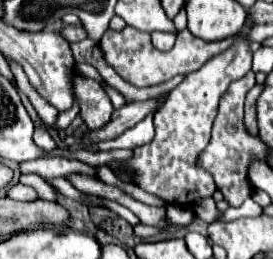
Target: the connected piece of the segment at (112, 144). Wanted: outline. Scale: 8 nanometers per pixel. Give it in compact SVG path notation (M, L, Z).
M154 113L147 115L138 125L134 125L128 133L122 133L116 141L106 141L106 143L98 143L94 147L90 147L90 151L108 151L108 149L132 149L138 145L148 143L155 135L153 124Z

